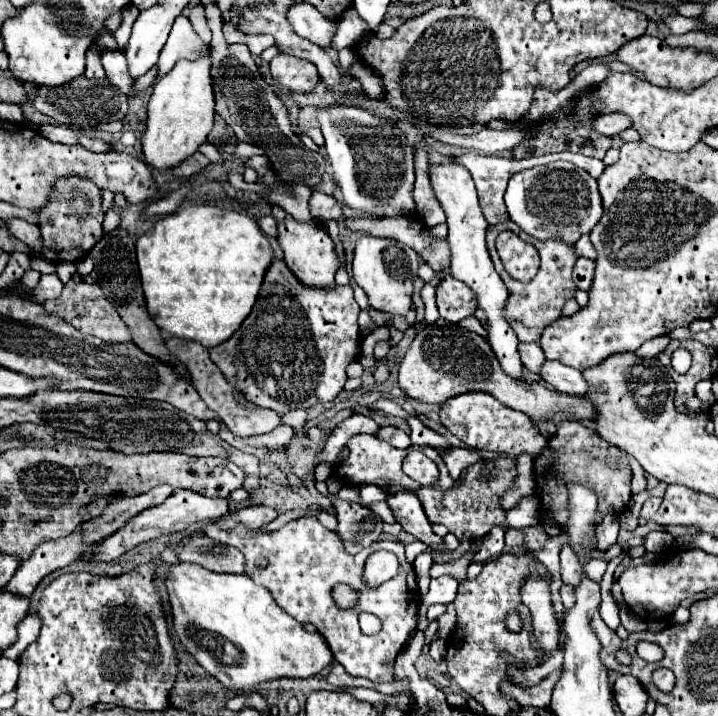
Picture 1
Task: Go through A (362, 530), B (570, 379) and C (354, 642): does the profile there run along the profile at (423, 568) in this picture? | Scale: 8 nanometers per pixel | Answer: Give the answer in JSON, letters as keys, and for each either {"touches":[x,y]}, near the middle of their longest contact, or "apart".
{"A":"apart","B":"apart","C":{"touches":[416,579]}}

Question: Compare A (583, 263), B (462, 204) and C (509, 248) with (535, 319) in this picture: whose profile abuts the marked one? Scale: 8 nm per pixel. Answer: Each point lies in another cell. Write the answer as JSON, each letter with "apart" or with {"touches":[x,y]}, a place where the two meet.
{"A":{"touches":[572,272]},"B":{"touches":[505,286]},"C":{"touches":[525,242]}}

